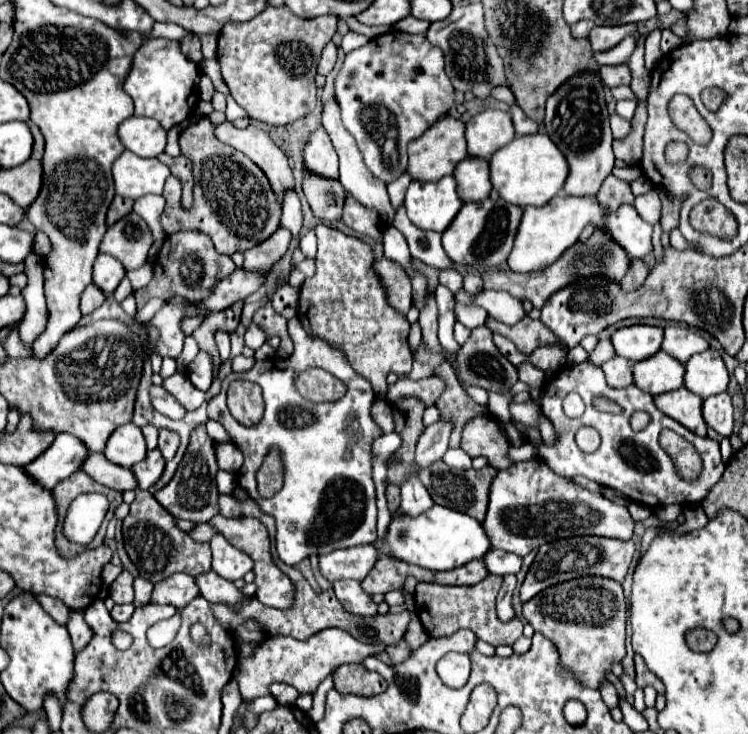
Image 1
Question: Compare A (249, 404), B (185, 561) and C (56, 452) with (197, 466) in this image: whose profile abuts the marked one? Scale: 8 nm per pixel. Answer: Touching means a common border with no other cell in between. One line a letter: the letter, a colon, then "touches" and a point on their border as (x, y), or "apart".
A: apart
B: touches (164, 507)
C: apart

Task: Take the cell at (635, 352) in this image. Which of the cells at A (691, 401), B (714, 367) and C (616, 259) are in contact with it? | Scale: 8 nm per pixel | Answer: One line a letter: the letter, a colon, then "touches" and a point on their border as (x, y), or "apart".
A: apart
B: apart
C: apart

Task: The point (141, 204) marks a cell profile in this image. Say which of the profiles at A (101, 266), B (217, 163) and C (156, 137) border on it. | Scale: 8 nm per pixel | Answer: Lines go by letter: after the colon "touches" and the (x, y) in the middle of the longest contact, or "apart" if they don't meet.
A: apart
B: touches (161, 224)
C: apart

